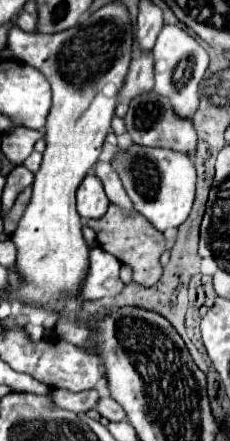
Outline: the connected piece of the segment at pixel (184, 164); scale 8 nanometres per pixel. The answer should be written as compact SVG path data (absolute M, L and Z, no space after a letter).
M130 144L128 148L118 148L110 164L120 176L122 186L132 198L136 210L146 216L158 230L164 232L168 228L178 228L188 218L196 186L196 168L190 154Z

